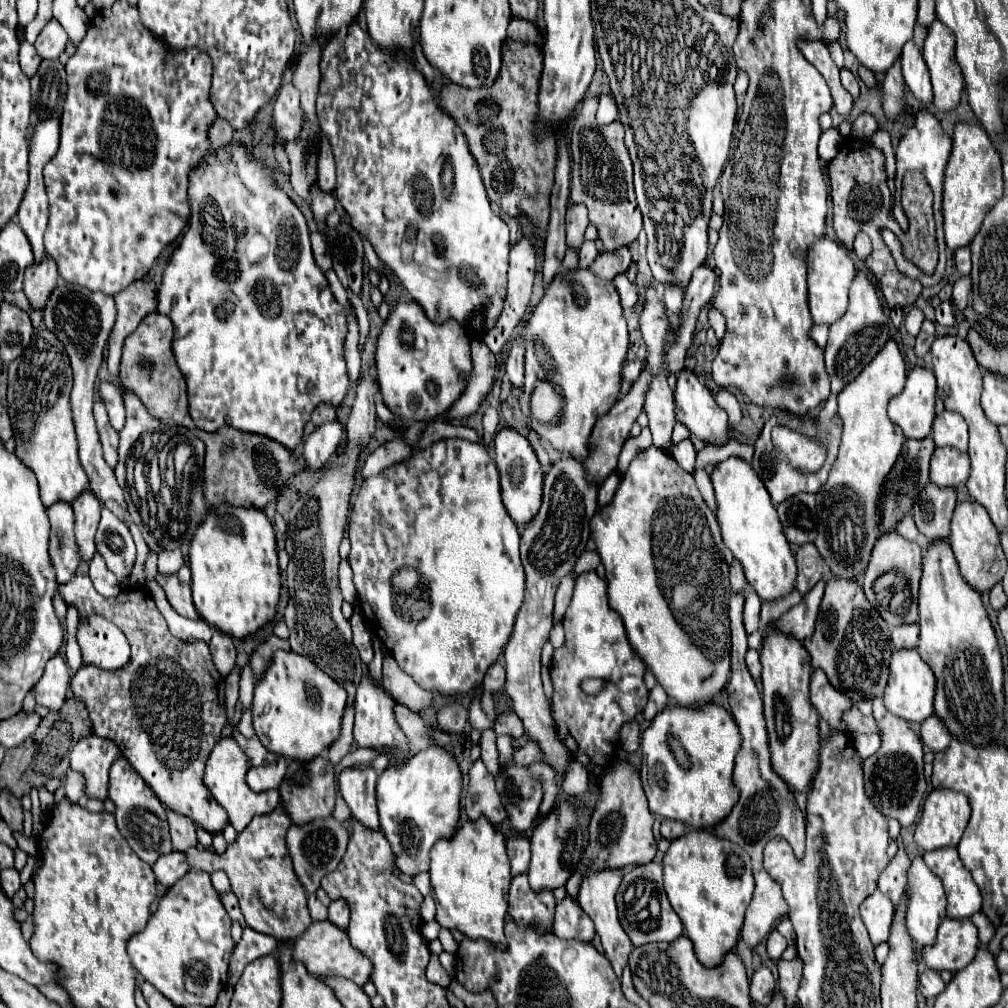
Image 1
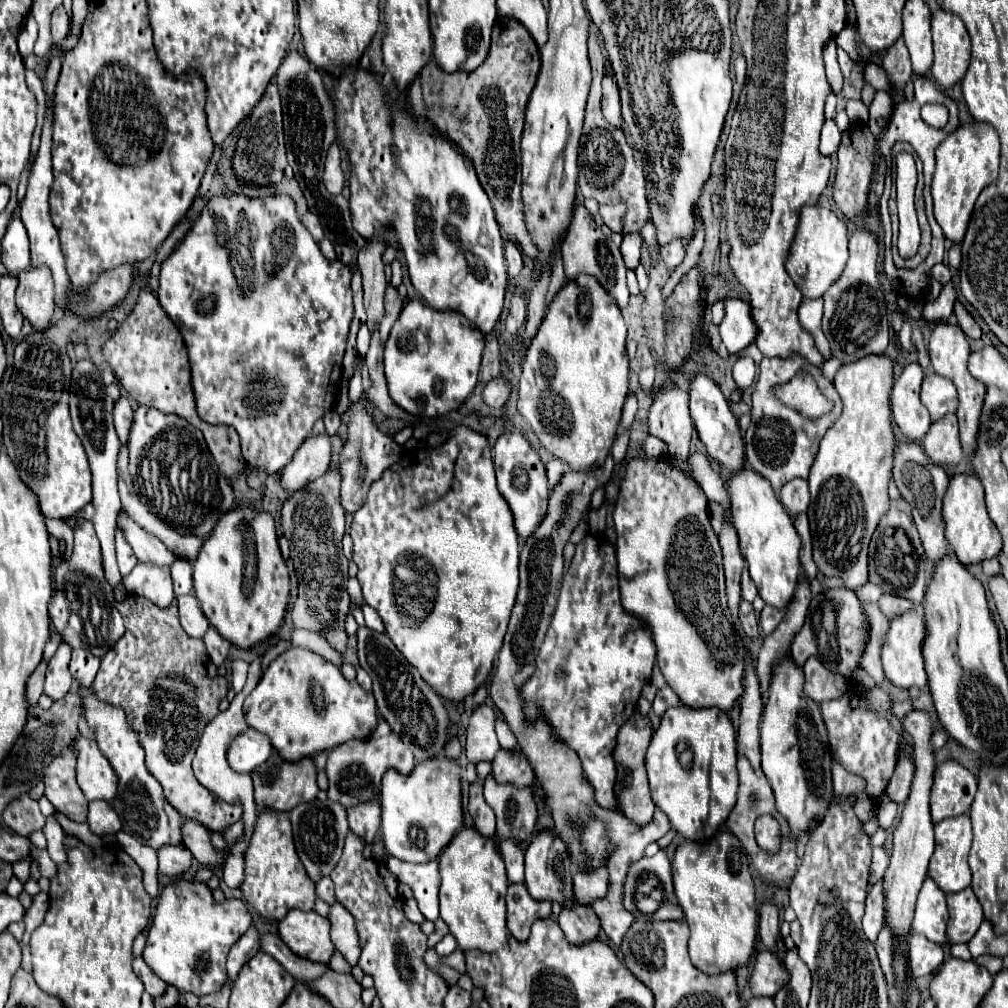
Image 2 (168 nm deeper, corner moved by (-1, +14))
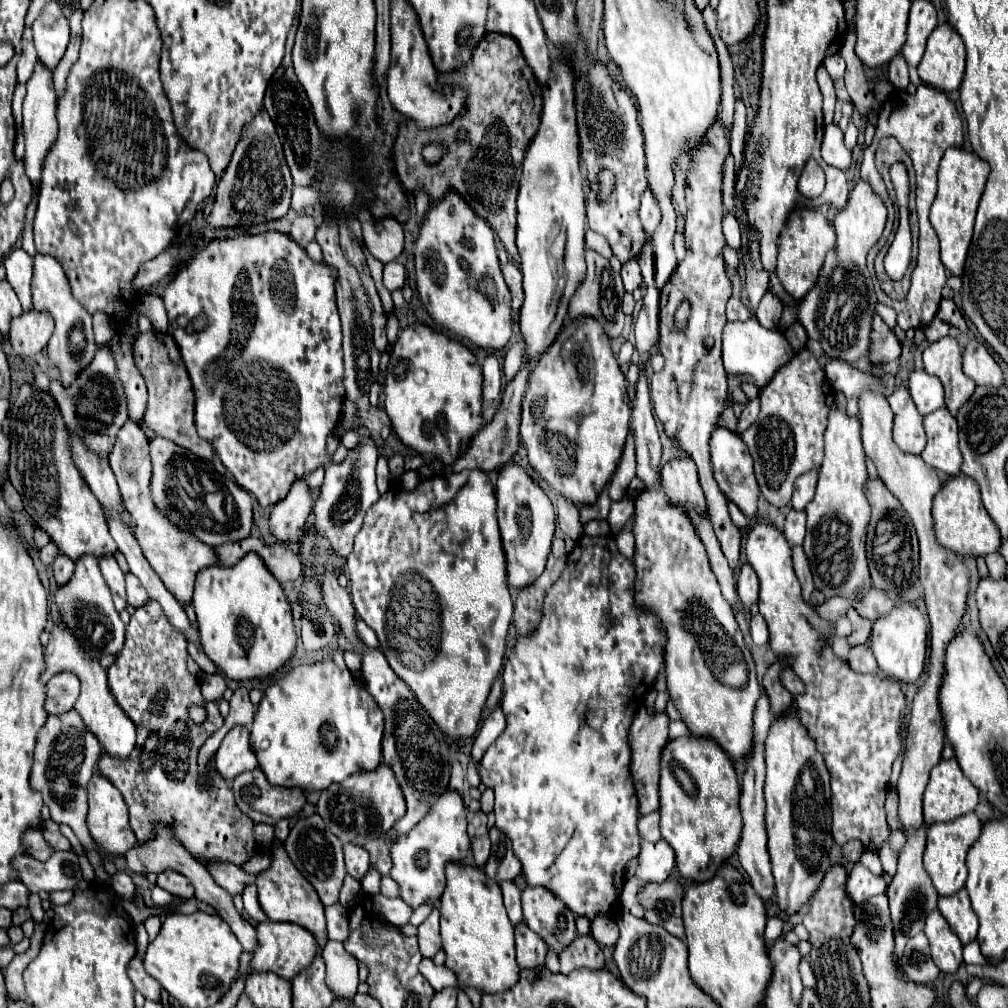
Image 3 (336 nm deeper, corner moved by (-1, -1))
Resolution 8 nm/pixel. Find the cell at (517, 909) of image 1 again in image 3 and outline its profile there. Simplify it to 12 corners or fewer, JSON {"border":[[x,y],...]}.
{"border":[[514,926],[520,968],[544,966],[546,942],[526,928]]}

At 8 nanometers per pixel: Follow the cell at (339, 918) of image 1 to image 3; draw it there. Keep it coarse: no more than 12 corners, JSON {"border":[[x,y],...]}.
{"border":[[342,942],[322,948],[326,984],[338,998],[354,998],[358,960]]}

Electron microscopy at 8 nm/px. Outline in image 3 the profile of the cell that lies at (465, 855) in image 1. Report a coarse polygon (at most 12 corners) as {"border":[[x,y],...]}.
{"border":[[446,864],[440,928],[458,988],[518,980],[500,884]]}

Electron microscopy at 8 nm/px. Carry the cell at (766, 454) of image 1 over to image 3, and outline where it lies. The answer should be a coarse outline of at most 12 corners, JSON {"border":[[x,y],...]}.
{"border":[[806,348],[762,388],[742,440],[760,494],[786,508],[820,468],[832,402]]}

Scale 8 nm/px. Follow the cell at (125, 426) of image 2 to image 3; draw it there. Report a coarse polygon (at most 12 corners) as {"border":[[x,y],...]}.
{"border":[[120,428],[110,454],[136,540],[180,604],[196,572],[216,564],[210,546],[180,532],[148,490],[148,438]]}

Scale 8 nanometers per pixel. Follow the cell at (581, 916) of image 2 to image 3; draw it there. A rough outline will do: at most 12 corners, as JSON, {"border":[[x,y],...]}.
{"border":[[576,936],[560,952],[560,972],[604,966],[600,944]]}

